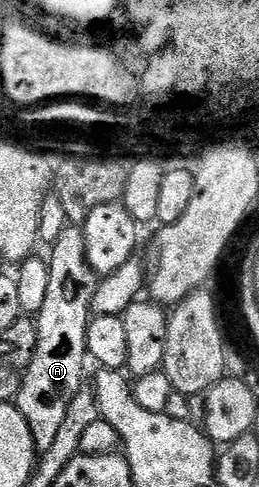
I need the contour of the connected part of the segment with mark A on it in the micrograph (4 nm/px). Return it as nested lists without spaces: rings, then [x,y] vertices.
[[[66,227],[56,239],[52,248],[48,264],[50,274],[48,275],[48,293],[45,296],[43,309],[36,314],[38,322],[38,346],[32,355],[32,363],[21,374],[18,386],[16,404],[28,427],[32,431],[34,448],[39,454],[48,451],[56,440],[56,435],[68,412],[68,403],[72,403],[74,396],[84,387],[82,372],[88,366],[88,354],[86,352],[86,332],[90,326],[92,310],[90,304],[94,298],[94,292],[98,290],[99,274],[94,272],[86,258],[86,244],[81,228]]]

